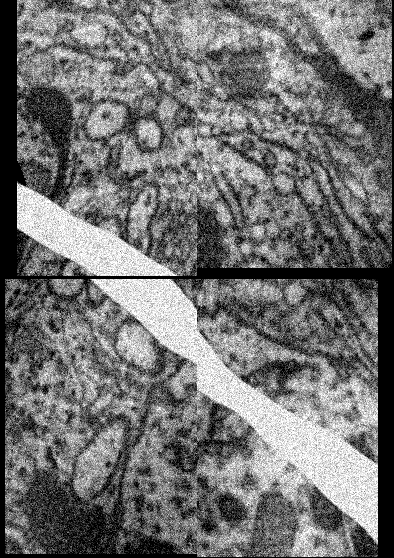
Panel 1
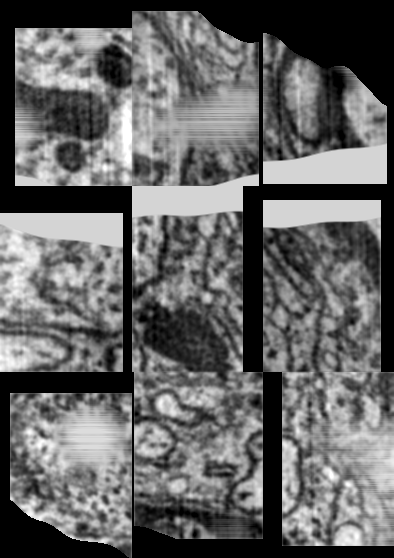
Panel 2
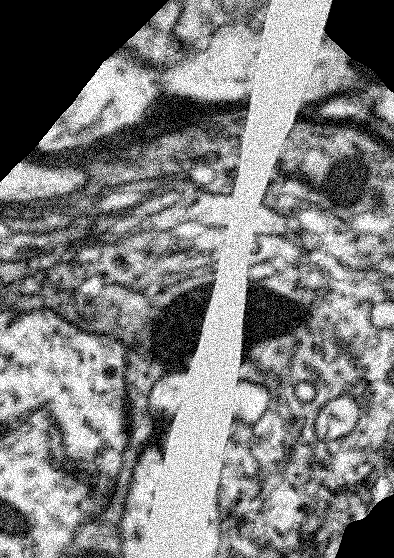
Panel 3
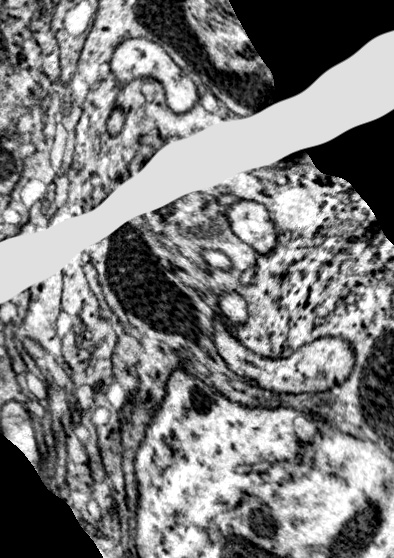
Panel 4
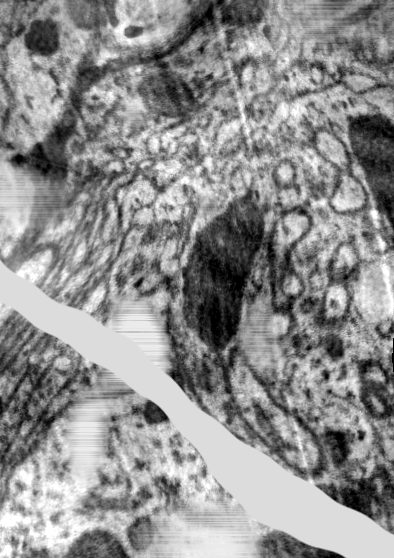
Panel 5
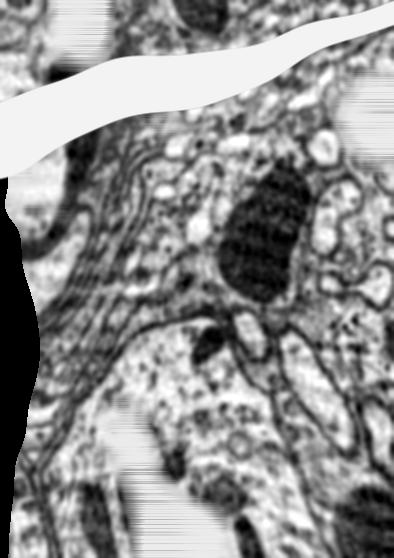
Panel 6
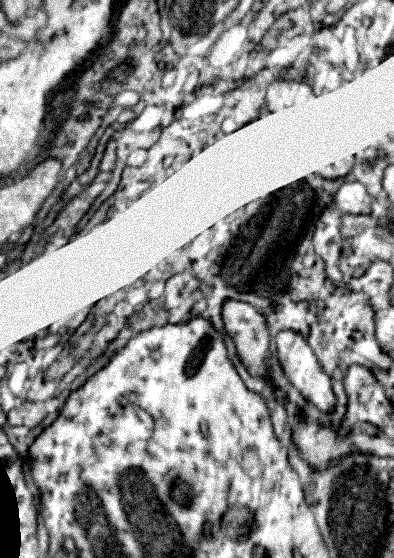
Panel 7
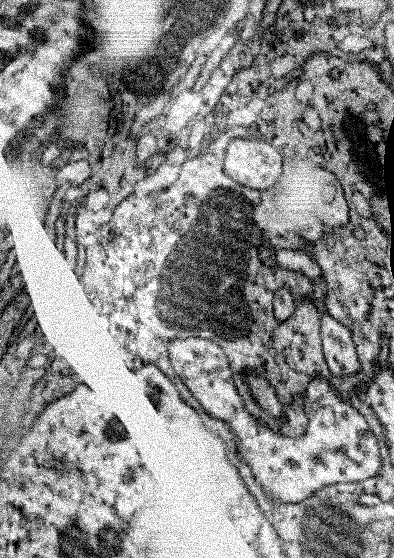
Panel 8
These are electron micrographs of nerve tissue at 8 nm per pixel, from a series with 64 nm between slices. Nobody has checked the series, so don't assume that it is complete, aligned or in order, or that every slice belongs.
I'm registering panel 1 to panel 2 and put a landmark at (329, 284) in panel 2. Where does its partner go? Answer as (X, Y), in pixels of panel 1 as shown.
(334, 158)

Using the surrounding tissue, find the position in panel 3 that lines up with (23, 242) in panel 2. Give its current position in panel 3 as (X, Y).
(30, 457)

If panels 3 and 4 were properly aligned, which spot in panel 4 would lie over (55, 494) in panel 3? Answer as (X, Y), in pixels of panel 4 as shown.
(334, 459)

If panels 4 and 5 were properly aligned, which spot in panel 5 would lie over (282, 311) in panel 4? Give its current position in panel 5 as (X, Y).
(305, 366)

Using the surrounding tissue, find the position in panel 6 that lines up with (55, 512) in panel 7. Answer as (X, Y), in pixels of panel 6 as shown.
(66, 538)

